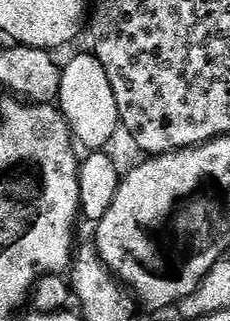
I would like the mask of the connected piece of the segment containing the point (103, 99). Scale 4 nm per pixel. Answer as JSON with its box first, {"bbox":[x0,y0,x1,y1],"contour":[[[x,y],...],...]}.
{"bbox":[57,52,121,151],"contour":[[[91,52],[79,54],[67,64],[64,63],[61,78],[57,104],[73,132],[74,139],[90,151],[100,151],[108,147],[107,144],[117,130],[120,131],[121,115],[109,74],[103,70],[102,63]]]}

